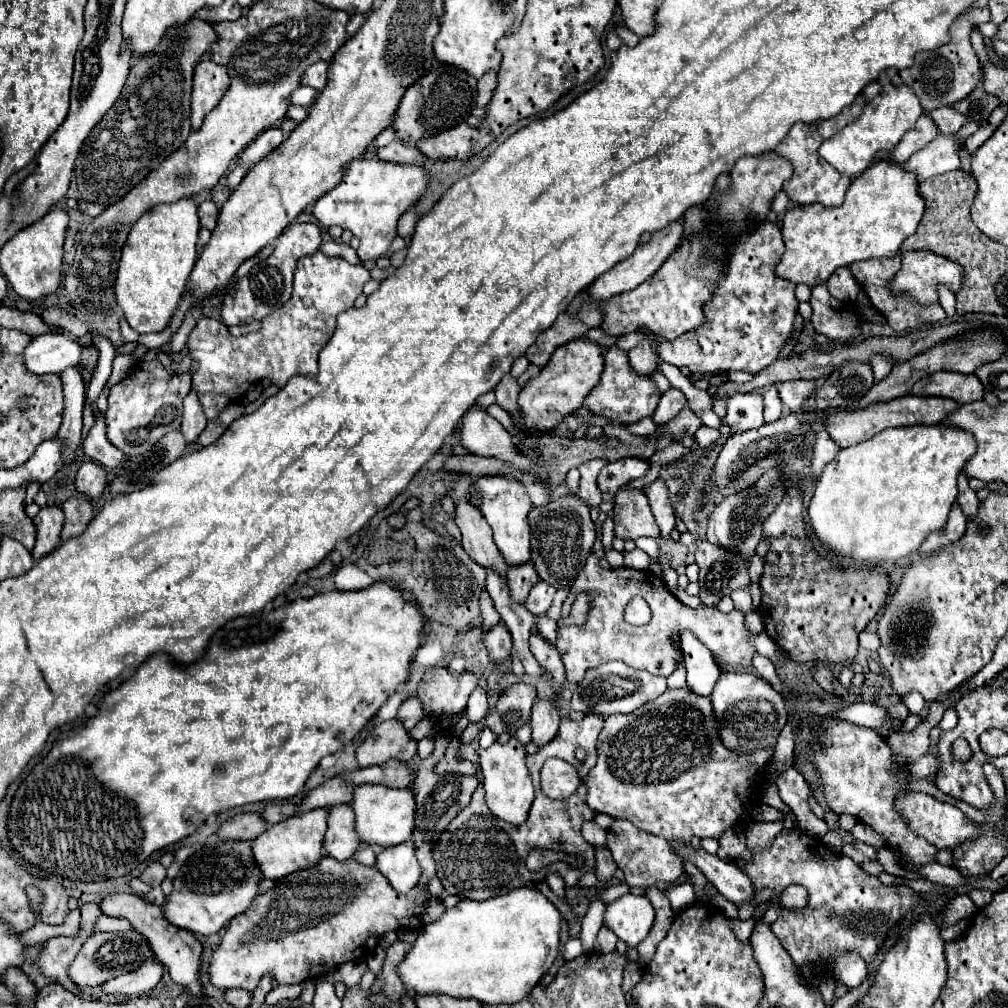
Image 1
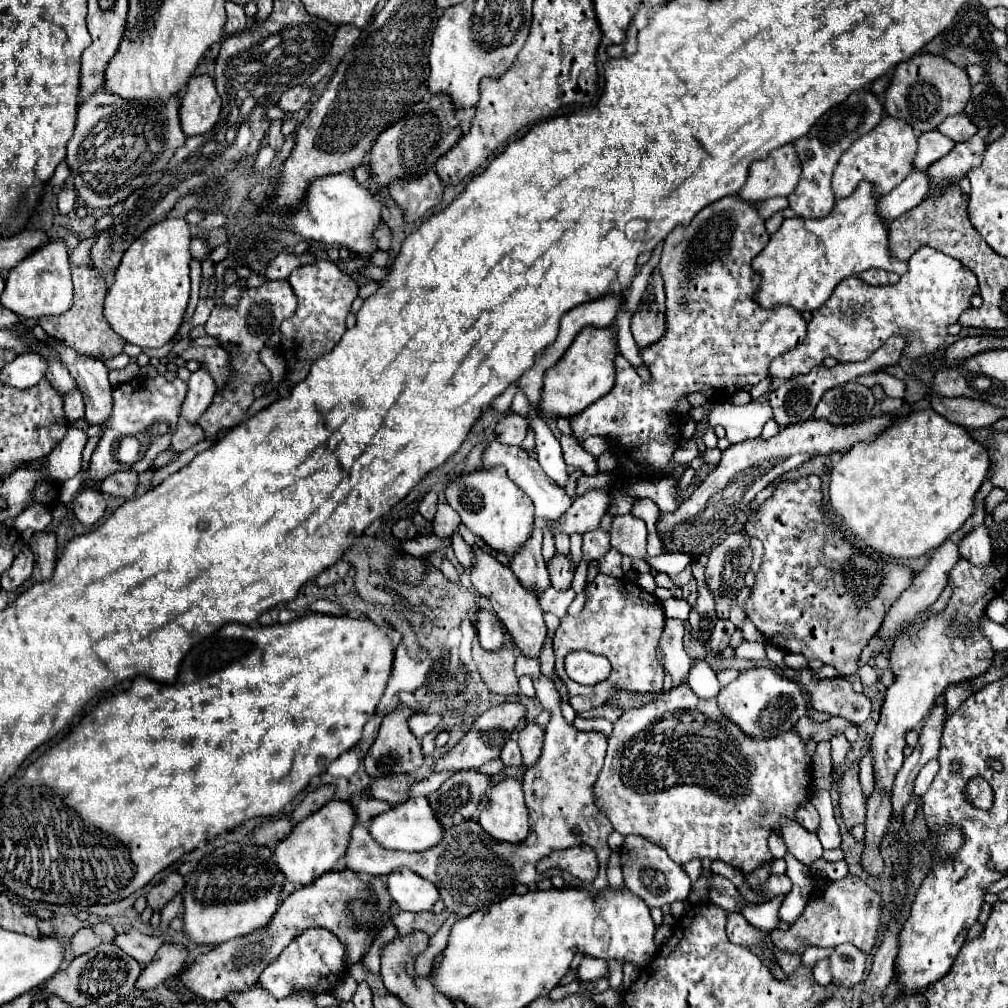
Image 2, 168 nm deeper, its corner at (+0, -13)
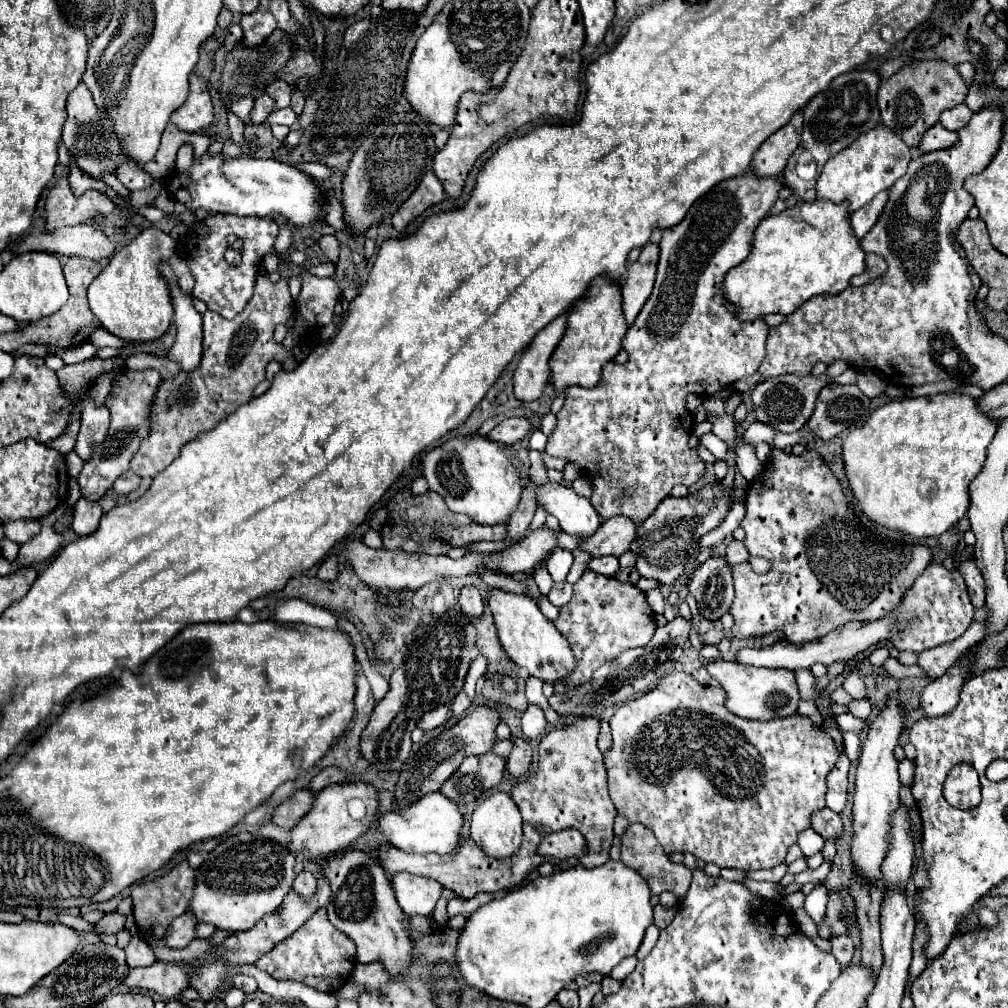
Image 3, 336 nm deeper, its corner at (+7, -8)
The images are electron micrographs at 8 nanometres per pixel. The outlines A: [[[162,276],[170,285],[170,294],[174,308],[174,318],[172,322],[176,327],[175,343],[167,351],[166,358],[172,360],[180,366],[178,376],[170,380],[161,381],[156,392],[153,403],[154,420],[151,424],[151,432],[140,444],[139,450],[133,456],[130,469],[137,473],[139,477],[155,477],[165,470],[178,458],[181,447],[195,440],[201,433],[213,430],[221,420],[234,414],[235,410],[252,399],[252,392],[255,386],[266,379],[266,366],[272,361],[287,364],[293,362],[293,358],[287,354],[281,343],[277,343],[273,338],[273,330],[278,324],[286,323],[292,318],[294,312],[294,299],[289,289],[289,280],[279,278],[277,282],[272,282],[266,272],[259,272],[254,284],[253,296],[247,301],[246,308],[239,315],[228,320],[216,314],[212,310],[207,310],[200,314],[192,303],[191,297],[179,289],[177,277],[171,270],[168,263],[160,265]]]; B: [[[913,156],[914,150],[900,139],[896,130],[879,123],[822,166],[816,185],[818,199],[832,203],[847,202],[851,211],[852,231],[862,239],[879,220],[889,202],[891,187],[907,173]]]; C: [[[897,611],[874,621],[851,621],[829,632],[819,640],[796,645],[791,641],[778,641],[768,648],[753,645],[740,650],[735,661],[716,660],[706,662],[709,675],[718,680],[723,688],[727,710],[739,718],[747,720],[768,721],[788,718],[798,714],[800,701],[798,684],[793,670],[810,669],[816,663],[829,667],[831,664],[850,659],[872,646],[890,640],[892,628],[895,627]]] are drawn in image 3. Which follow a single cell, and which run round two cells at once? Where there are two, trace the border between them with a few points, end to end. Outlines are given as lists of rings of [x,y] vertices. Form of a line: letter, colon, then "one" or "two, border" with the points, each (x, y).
A: two, border (202, 315), (201, 327), (203, 338), (200, 362), (193, 370), (187, 372), (180, 371)
B: two, border (889, 189), (879, 191), (868, 202), (851, 212)
C: two, border (735, 662), (755, 666), (785, 667), (792, 671)

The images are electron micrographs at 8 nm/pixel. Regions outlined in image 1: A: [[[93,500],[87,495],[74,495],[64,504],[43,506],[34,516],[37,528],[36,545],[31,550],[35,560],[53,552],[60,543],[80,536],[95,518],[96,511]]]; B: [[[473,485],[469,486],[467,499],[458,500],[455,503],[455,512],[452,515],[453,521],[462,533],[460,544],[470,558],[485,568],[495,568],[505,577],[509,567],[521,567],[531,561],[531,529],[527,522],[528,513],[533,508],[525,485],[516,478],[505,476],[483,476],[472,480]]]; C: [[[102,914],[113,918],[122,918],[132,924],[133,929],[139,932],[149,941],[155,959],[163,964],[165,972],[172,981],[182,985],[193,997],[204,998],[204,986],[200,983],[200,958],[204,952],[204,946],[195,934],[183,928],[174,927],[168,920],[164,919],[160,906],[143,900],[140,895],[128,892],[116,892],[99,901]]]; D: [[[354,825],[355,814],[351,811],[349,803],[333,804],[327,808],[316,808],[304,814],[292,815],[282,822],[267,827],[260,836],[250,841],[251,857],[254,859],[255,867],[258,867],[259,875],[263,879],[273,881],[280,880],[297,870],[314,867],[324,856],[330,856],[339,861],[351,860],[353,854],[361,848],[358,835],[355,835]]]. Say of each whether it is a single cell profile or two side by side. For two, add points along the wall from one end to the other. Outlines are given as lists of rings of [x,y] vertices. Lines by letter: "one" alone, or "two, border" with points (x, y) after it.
A: two, border (61, 507), (64, 514), (64, 521), (59, 534), (61, 542)
B: two, border (467, 499), (480, 510), (487, 521), (495, 546), (508, 567)
C: one
D: two, border (327, 808), (326, 829), (321, 842), (321, 849), (324, 855)

